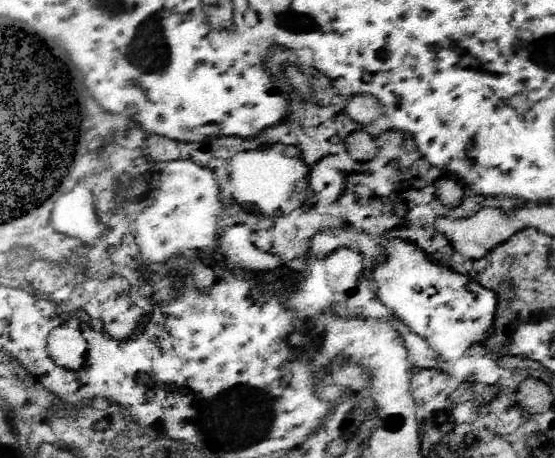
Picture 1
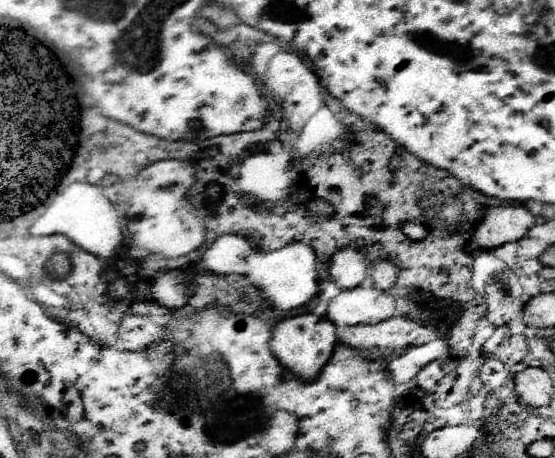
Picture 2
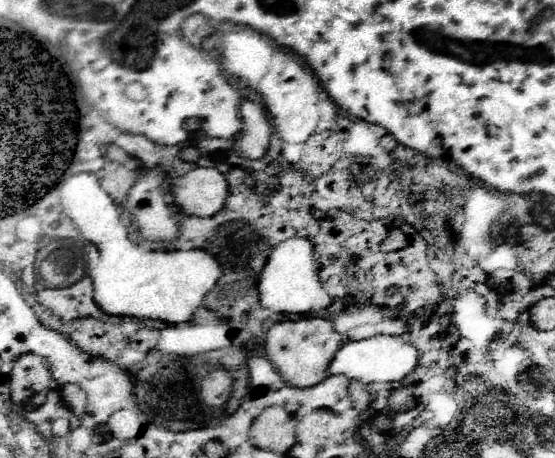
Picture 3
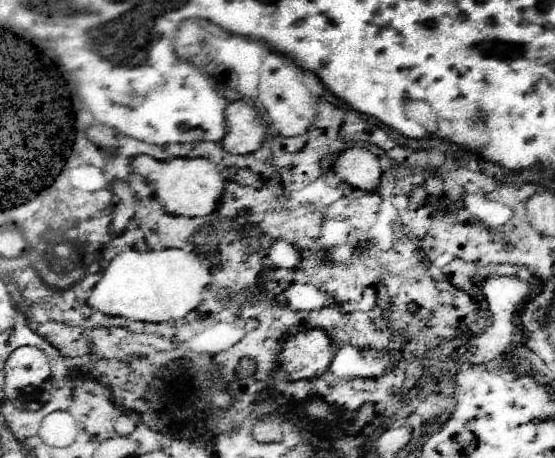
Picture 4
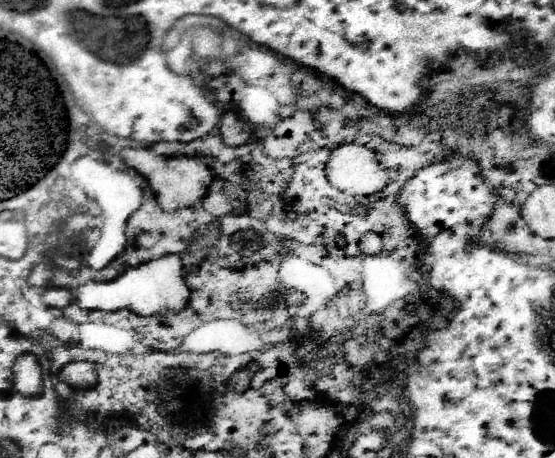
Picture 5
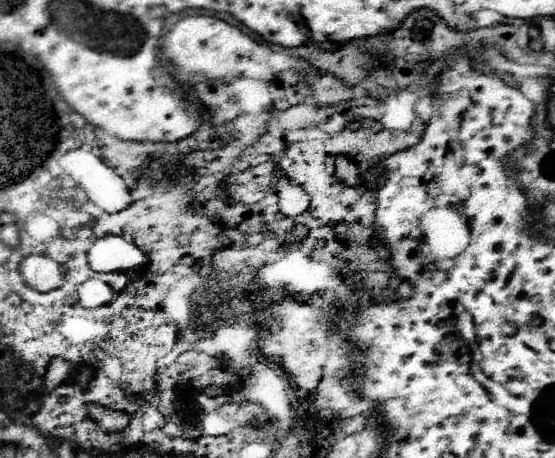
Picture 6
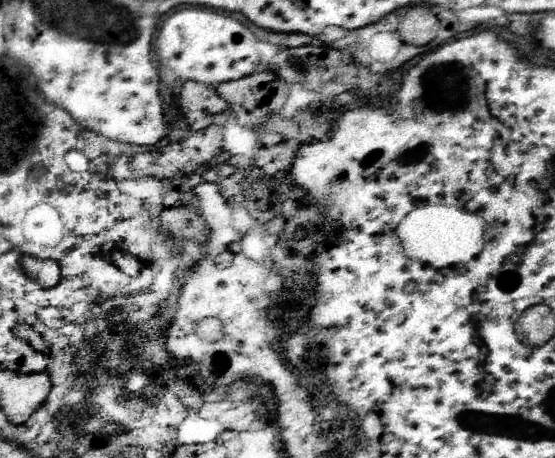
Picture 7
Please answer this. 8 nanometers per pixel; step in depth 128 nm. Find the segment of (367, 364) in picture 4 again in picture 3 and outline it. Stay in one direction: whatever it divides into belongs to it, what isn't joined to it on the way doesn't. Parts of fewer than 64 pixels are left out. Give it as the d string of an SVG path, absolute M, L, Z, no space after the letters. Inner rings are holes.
M379 335L366 340L360 340L360 342L344 342L342 348L336 352L328 372L330 375L344 374L344 376L348 376L352 380L358 380L362 384L382 384L382 382L400 382L400 380L404 380L404 376L408 376L416 366L418 366L418 350L409 344L403 345L401 336ZM398 362L402 364L402 368L397 368Z

